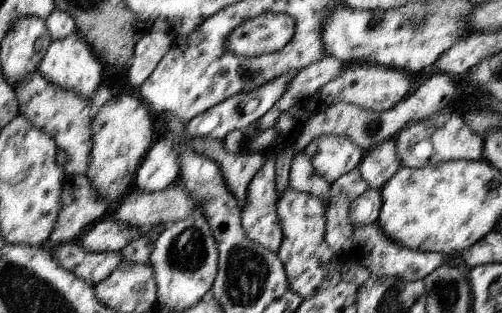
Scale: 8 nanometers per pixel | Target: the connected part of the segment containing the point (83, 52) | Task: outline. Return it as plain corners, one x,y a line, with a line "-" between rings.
76,32
74,35
70,33
70,37
66,37
66,39
52,40
39,67
40,75
46,77
46,81
50,81
50,85
66,89
66,91
76,91
82,99
92,100
102,81
100,58

